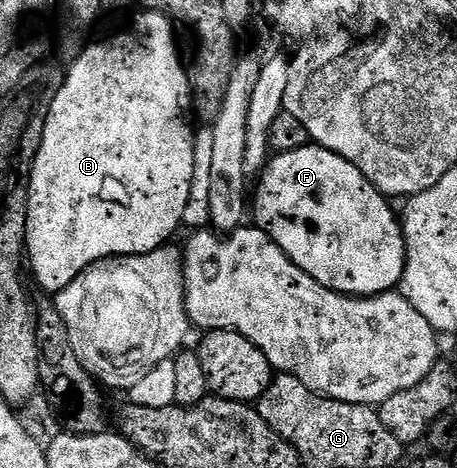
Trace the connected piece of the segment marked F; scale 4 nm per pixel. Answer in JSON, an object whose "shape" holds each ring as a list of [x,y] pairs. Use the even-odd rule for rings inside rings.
{"shape":[[[311,145],[309,147],[301,147],[300,149],[292,149],[292,153],[284,153],[283,155],[275,154],[267,162],[266,168],[262,171],[258,180],[260,180],[258,183],[258,192],[255,195],[253,192],[252,195],[253,222],[261,231],[268,233],[268,237],[272,237],[272,241],[276,241],[276,245],[280,245],[282,252],[301,271],[308,273],[308,277],[312,277],[330,291],[355,297],[385,295],[386,292],[395,290],[401,284],[404,265],[406,264],[406,242],[402,236],[402,224],[399,216],[396,214],[396,211],[394,215],[393,209],[390,208],[391,200],[373,187],[368,181],[368,177],[364,177],[364,173],[360,173],[360,169],[356,169],[356,165],[352,165],[347,159],[340,157],[336,153],[332,153],[328,149]]]}

